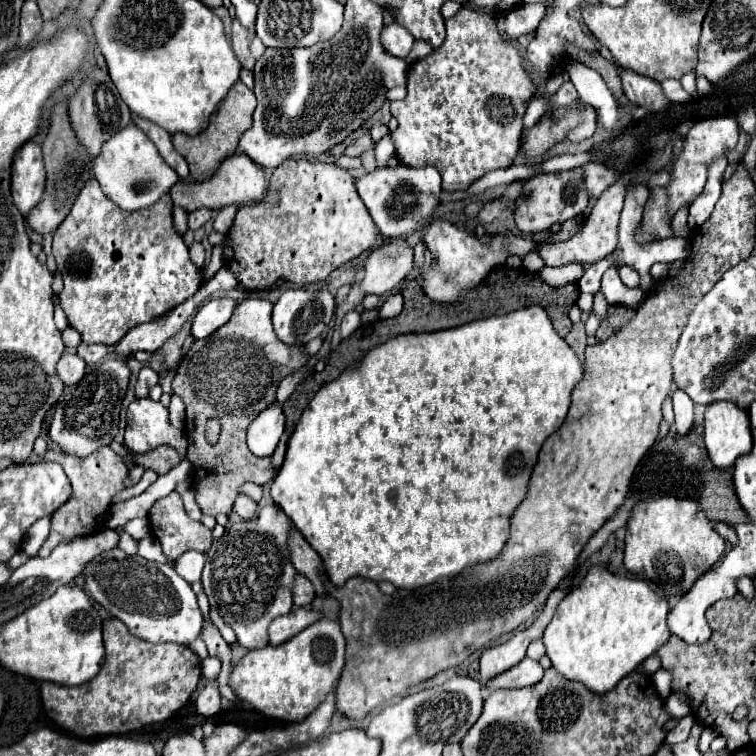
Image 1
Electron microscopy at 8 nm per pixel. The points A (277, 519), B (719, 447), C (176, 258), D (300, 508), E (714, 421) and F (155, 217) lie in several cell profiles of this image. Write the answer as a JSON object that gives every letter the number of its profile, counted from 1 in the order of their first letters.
{"A":1,"B":2,"C":3,"D":4,"E":2,"F":3}

